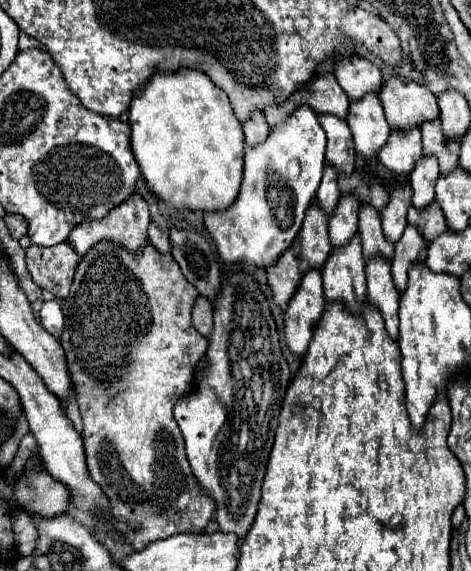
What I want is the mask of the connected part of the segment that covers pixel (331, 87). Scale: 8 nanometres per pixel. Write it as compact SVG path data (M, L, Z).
M328 72L328 74L314 76L308 84L304 84L304 88L300 88L298 92L292 92L284 104L266 106L264 116L268 124L274 128L280 124L280 120L286 120L286 116L290 116L300 104L308 104L318 114L330 112L346 118L350 100L346 92L342 92L338 80Z

